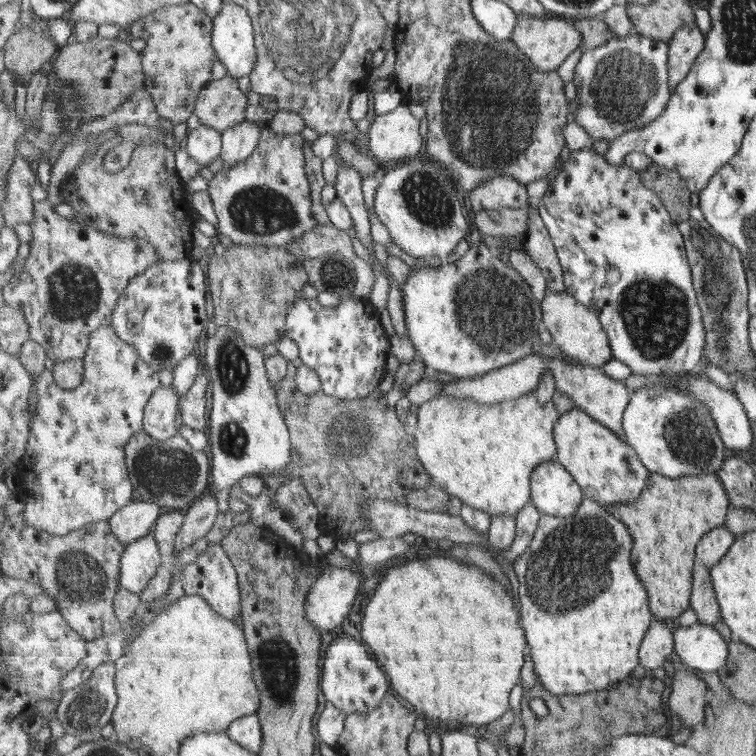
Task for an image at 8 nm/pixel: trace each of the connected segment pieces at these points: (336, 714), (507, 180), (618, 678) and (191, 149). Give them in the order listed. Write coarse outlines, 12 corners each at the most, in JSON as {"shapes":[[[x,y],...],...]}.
{"shapes":[[[324,701],[318,715],[321,743],[339,747],[347,714]],[[507,175],[468,195],[473,210],[523,208],[525,184]],[[585,498],[514,562],[537,680],[627,679],[655,620],[633,537]],[[188,131],[188,153],[207,167],[222,153],[222,131]]]}

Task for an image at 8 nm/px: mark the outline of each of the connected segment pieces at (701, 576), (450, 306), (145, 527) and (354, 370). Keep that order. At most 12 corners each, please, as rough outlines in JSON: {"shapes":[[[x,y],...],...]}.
{"shapes":[[[694,566],[691,607],[705,625],[723,620],[710,569]],[[496,248],[415,266],[407,336],[467,379],[536,354],[535,294]],[[140,499],[120,508],[109,521],[130,545],[152,534],[158,504]],[[350,296],[302,298],[285,325],[323,392],[377,391],[391,342],[380,312]]]}

